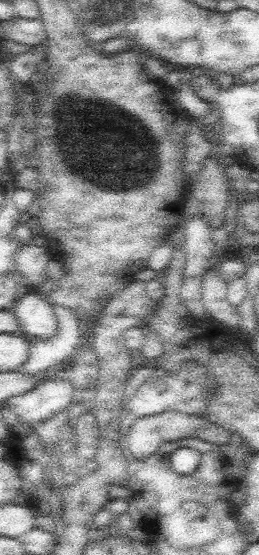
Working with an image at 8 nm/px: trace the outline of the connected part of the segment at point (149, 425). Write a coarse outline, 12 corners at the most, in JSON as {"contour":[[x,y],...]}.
{"contour":[[167,410],[135,421],[128,433],[133,457],[163,444],[198,437],[228,444],[227,429],[206,415]]}

